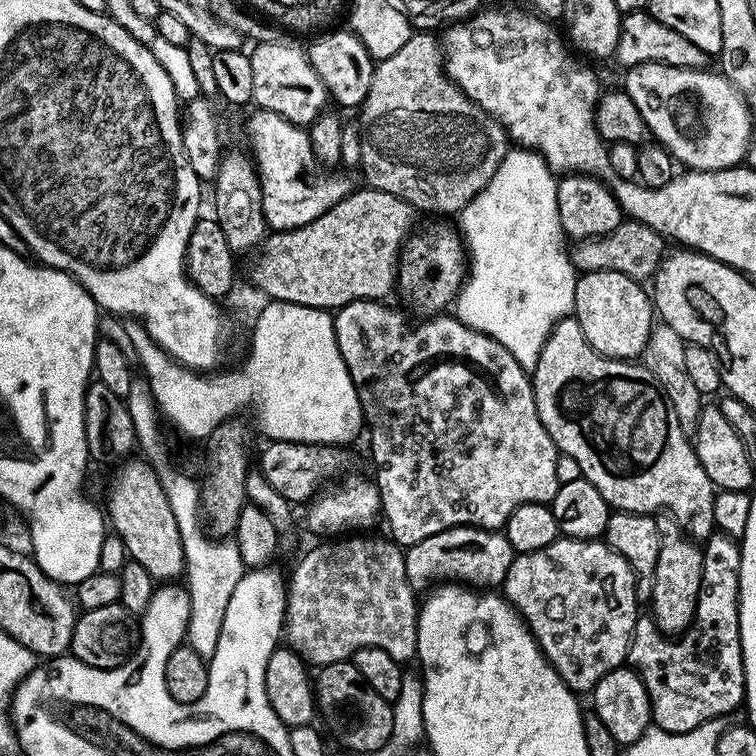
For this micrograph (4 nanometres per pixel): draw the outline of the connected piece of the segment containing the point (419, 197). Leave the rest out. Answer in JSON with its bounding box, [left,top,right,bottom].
[358,31,510,214]

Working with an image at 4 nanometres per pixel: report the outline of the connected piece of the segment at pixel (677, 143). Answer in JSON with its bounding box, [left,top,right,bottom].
[623,64,754,172]

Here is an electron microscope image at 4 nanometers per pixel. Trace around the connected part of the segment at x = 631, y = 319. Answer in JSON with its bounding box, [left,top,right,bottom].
[574,270,654,361]

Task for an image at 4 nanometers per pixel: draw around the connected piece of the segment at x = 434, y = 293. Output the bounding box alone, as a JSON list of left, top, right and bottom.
[398,224,466,318]

